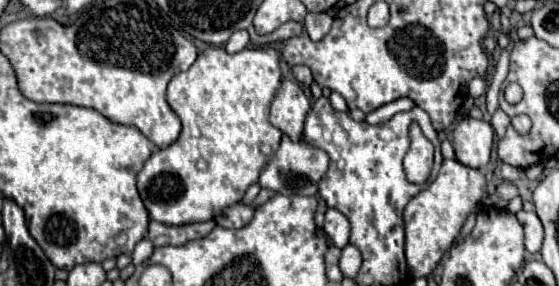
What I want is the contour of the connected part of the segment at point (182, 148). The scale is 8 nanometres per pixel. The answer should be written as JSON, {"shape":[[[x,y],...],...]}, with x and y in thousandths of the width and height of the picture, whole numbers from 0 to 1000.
{"shape":[[[370,164],[335,248],[306,276],[299,360],[320,402],[327,458],[309,507],[274,535],[245,605],[245,661],[270,766],[302,794],[360,780],[431,703],[442,654],[460,640],[460,612],[478,570],[478,542],[467,542],[467,507],[481,507],[496,528],[503,493],[503,458],[481,430],[481,374],[503,276],[499,192],[492,192],[492,171],[435,171],[410,192],[399,164]]]}

